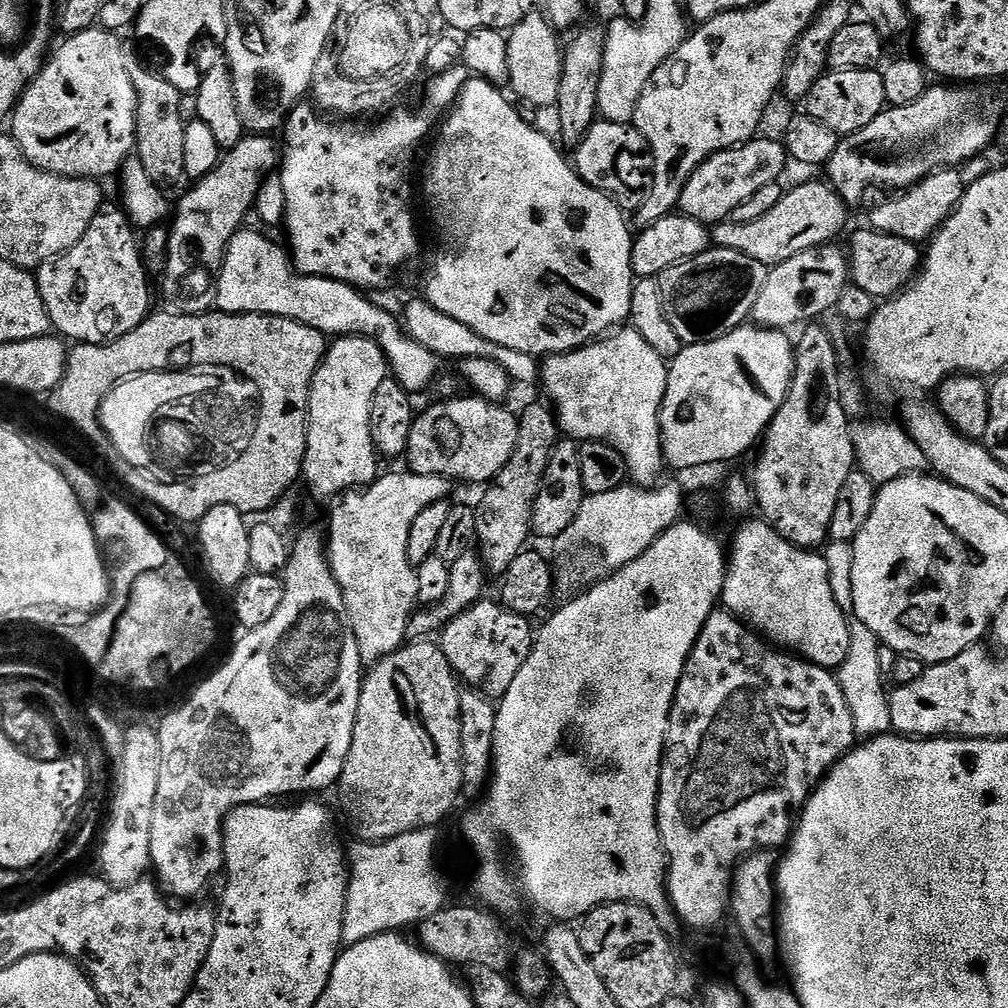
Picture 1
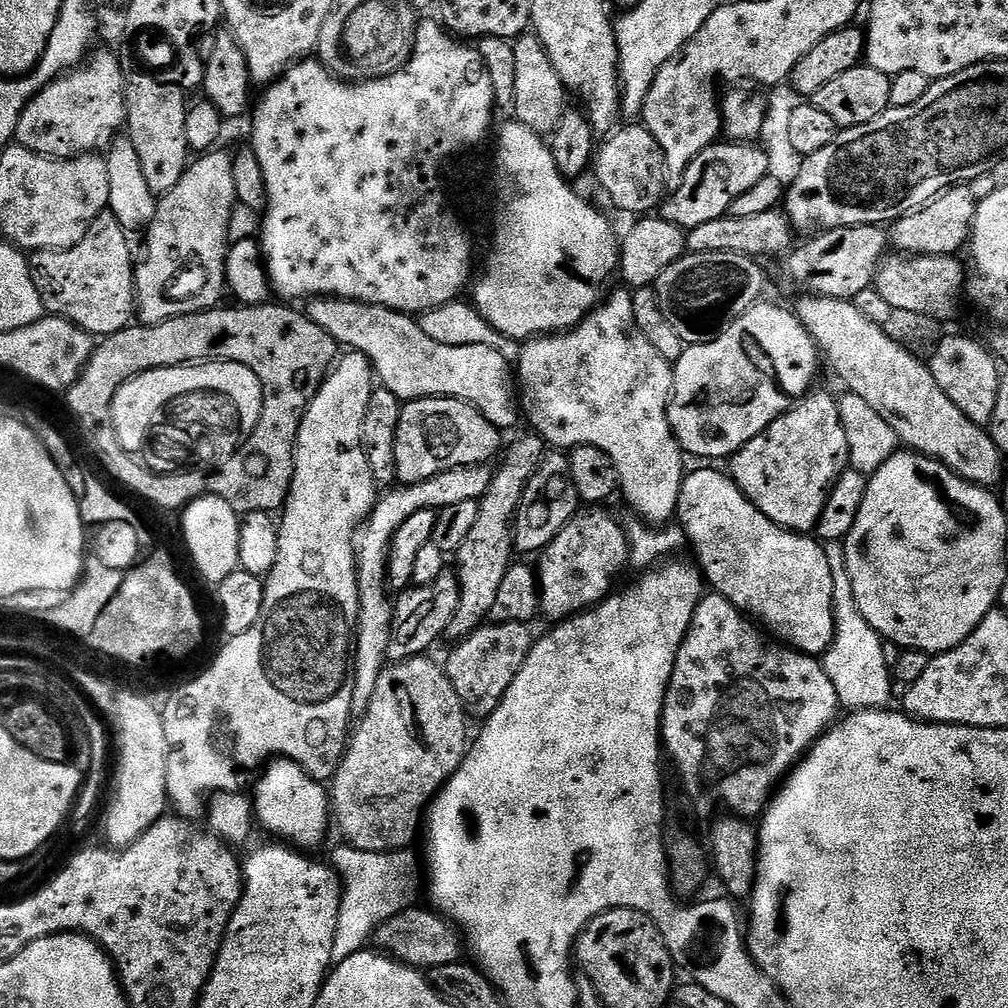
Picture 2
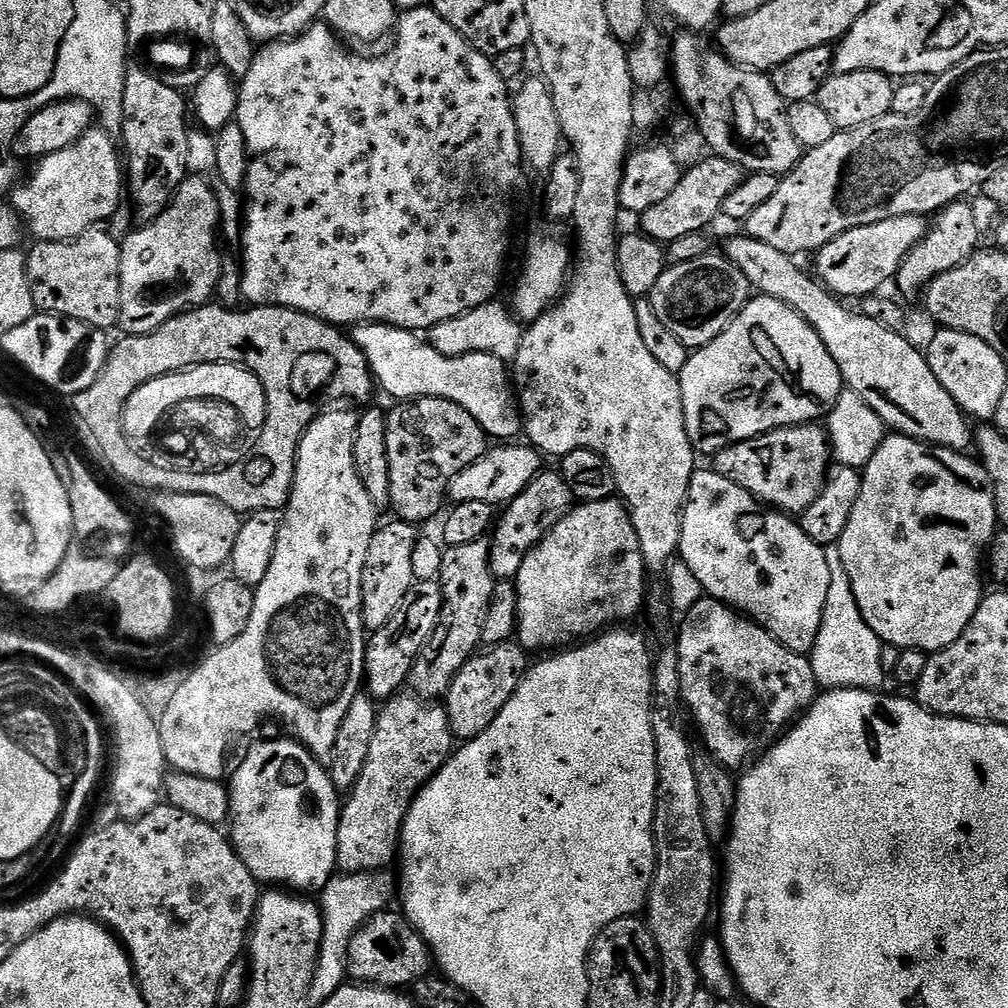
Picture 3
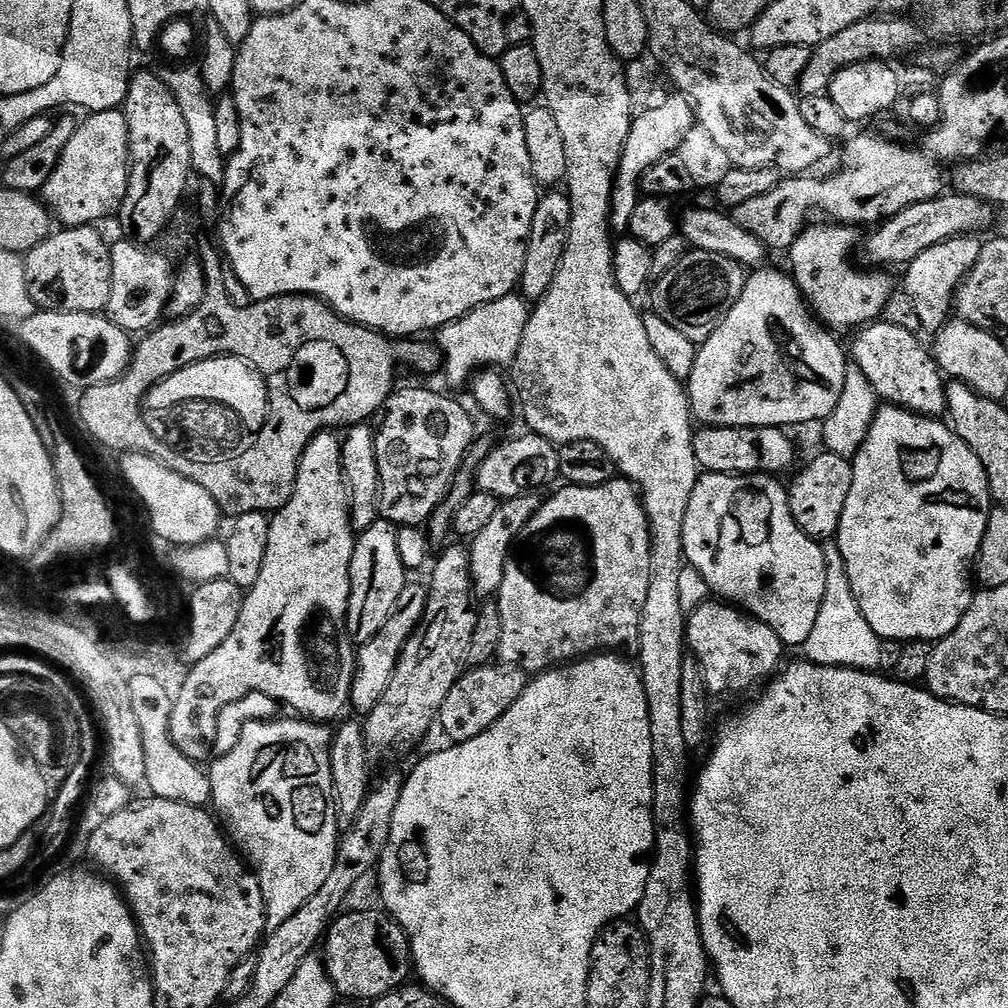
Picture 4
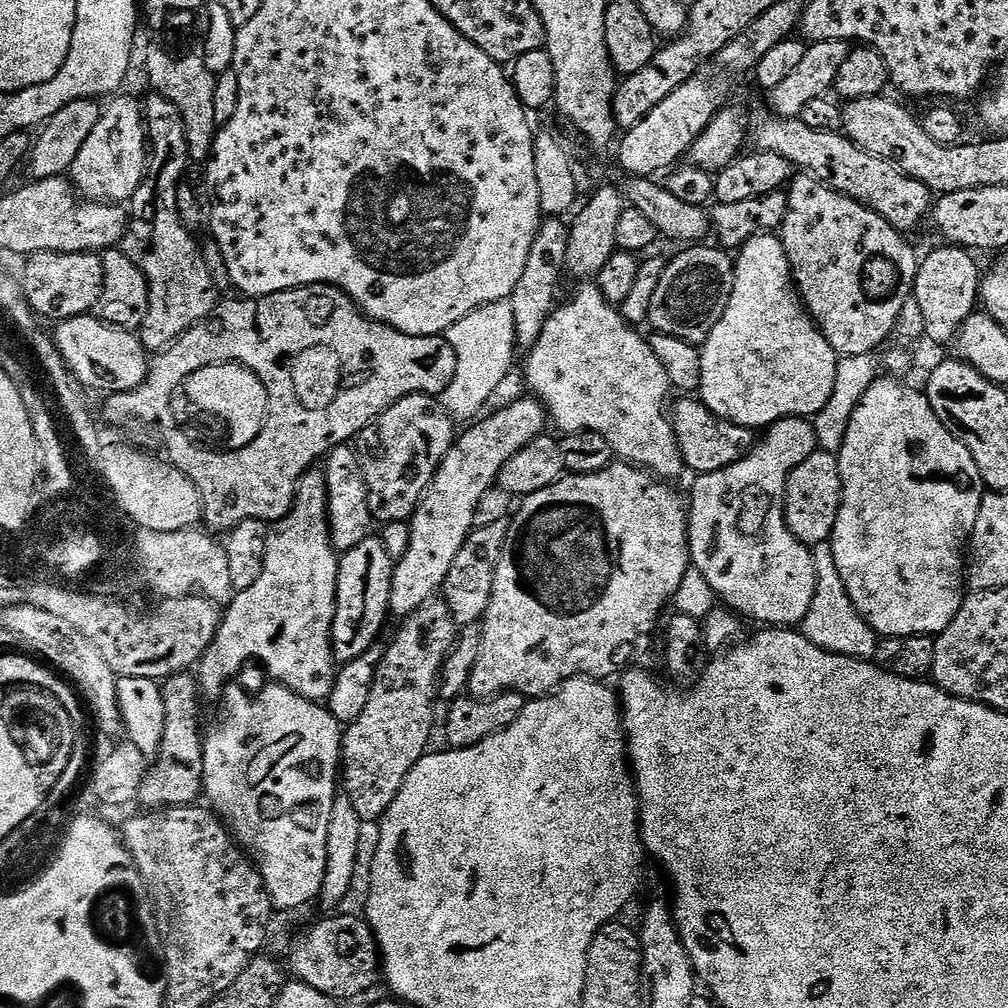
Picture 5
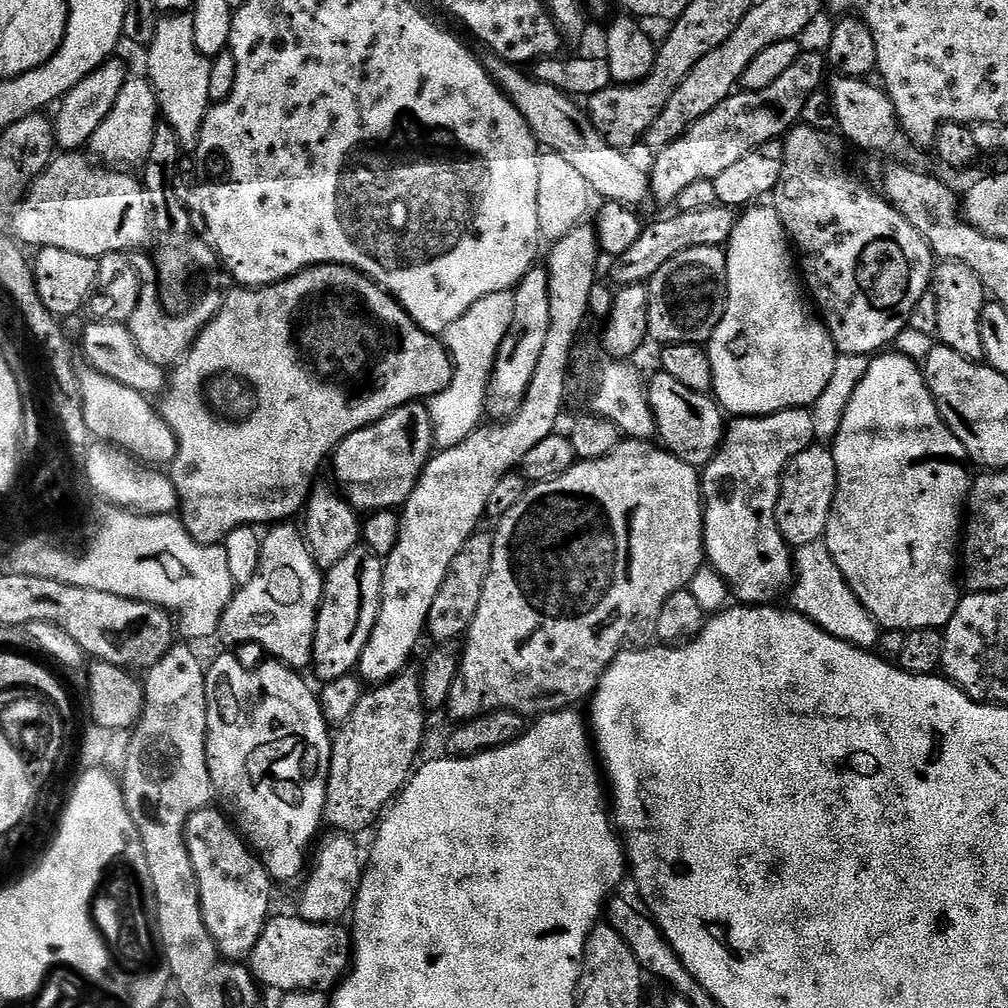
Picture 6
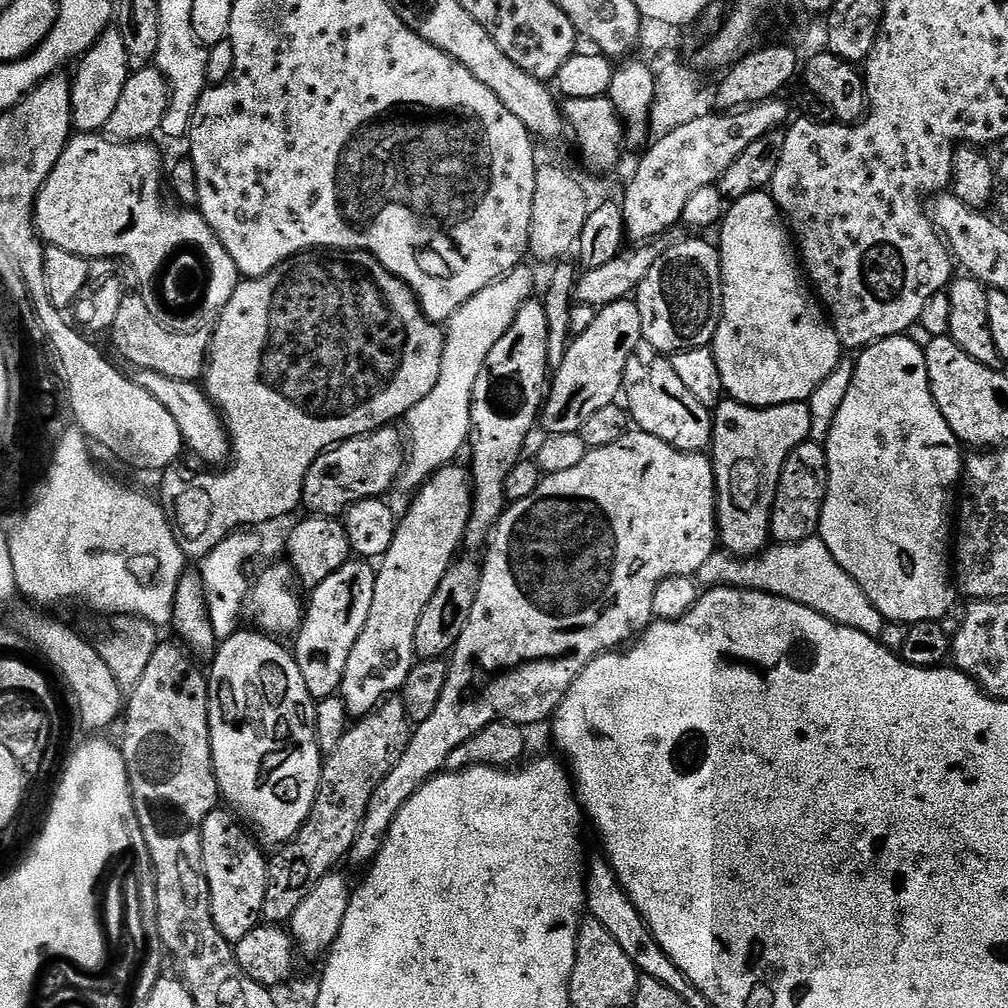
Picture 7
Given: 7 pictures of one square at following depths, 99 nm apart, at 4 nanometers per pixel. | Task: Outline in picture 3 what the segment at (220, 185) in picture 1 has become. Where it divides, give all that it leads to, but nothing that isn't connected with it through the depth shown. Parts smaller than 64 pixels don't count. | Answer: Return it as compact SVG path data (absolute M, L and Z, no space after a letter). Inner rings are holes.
M189 175L180 183L180 188L176 195L172 197L171 204L168 205L157 220L147 221L137 232L132 232L128 237L123 237L120 245L120 257L122 258L122 306L120 307L120 323L121 329L130 336L145 336L154 330L161 328L167 320L173 320L175 316L181 312L186 312L194 308L199 308L211 301L212 296L216 292L216 287L220 284L220 252L216 249L216 234L221 231L219 202L216 197L215 187L211 183L207 184L208 180L203 175Z

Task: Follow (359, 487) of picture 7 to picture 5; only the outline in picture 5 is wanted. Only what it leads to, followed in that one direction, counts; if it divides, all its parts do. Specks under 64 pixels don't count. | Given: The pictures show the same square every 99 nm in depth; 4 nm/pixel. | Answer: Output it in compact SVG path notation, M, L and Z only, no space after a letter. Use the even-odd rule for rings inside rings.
M407 396L394 402L394 406L387 408L373 424L366 425L360 431L358 451L368 487L368 501L372 507L373 517L381 525L411 521L420 499L428 493L440 464L456 442L458 428L455 426L457 427L453 417L449 416L439 399L430 396Z

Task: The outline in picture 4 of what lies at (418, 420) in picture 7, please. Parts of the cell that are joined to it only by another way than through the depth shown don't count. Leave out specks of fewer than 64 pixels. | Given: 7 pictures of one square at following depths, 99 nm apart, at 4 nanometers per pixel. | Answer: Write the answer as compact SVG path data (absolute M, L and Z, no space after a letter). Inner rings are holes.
M513 294L478 306L461 320L439 329L438 347L444 353L443 375L448 375L452 384L467 385L473 375L483 369L500 366L498 364L511 365L518 354L518 342L522 342L522 330L526 330L529 311L529 301L519 294Z

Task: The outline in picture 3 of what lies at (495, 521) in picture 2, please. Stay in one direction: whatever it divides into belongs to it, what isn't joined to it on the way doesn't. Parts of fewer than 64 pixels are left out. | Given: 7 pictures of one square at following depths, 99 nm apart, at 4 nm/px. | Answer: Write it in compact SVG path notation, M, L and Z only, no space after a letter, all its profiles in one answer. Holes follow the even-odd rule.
M487 539L466 542L466 546L445 547L438 581L444 605L434 634L426 646L422 646L412 667L410 688L415 695L429 702L447 697L456 672L462 670L462 666L466 666L466 662L481 647L482 626L486 626L486 610L490 610L490 598L496 582L496 577L492 575Z

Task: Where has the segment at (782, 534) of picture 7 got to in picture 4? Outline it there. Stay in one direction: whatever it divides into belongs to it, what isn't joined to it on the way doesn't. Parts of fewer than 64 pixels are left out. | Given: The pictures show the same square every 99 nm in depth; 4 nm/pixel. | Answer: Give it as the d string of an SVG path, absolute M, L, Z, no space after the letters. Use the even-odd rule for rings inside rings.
M827 450L821 451L821 453L821 456L814 457L802 472L795 473L797 476L792 484L787 485L787 489L790 514L794 514L794 522L798 522L798 526L811 540L828 542L835 537L836 531L840 529L842 510L846 510L846 494L850 494L850 482L852 481L852 462L847 456L839 456Z

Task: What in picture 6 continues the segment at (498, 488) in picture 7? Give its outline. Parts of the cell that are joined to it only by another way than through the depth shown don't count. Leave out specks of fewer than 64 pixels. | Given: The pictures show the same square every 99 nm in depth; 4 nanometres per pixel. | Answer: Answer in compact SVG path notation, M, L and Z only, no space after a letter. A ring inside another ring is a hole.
M547 267L532 268L514 291L514 322L506 338L502 338L484 403L485 413L492 418L511 418L518 414L534 378L534 370L538 370L538 358L542 354L542 346L546 346L546 334L550 334L550 278Z

